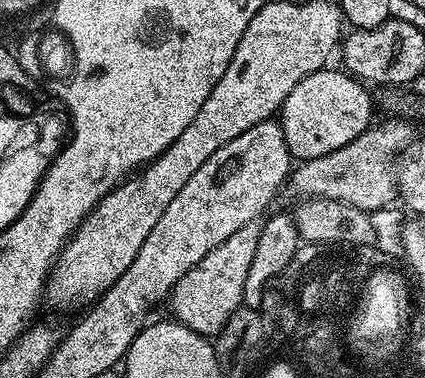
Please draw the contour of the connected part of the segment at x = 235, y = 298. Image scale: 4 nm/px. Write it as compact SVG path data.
M257 221L247 223L247 227L239 227L235 235L223 239L219 247L207 251L179 283L175 283L173 292L167 298L167 305L173 308L172 316L187 326L191 331L201 336L212 338L224 325L231 315L242 308L246 300L245 284L251 271L251 259L255 259L255 247L259 247L261 225Z

